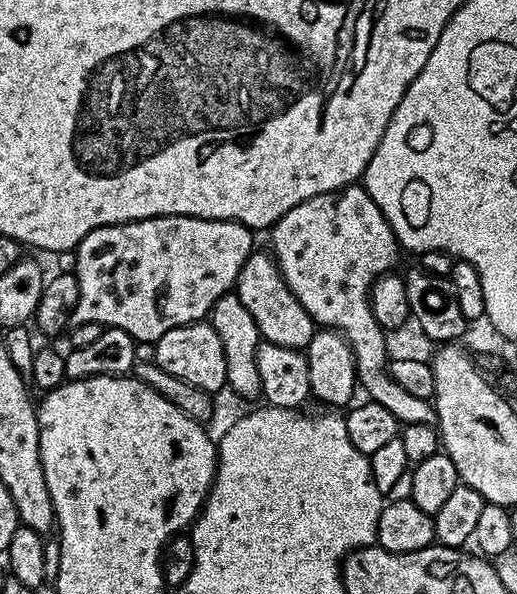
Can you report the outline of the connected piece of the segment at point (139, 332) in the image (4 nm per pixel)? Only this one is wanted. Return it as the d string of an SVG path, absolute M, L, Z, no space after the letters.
M149 217L124 225L105 225L92 231L79 243L78 302L70 316L74 327L109 327L128 331L135 342L153 343L177 325L192 325L209 318L216 299L238 284L244 263L255 252L255 234L238 221L214 221L203 217Z

